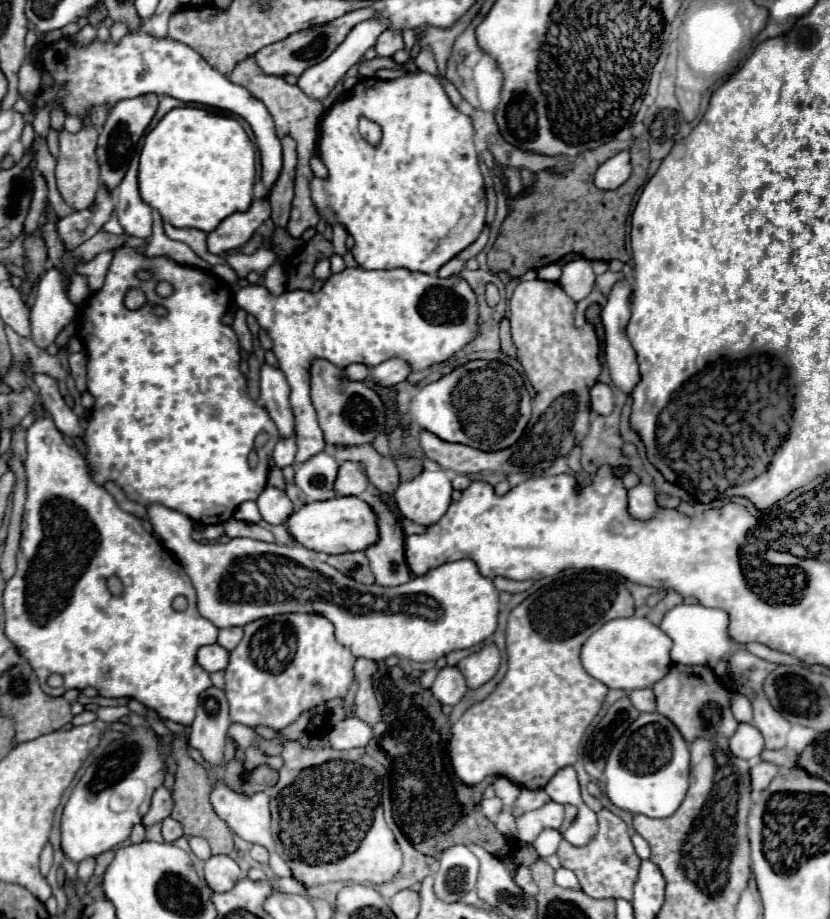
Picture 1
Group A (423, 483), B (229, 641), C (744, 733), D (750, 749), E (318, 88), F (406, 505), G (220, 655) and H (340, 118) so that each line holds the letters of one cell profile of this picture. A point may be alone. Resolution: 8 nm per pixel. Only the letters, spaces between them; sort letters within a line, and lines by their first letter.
A F
B
C D
E
G
H

